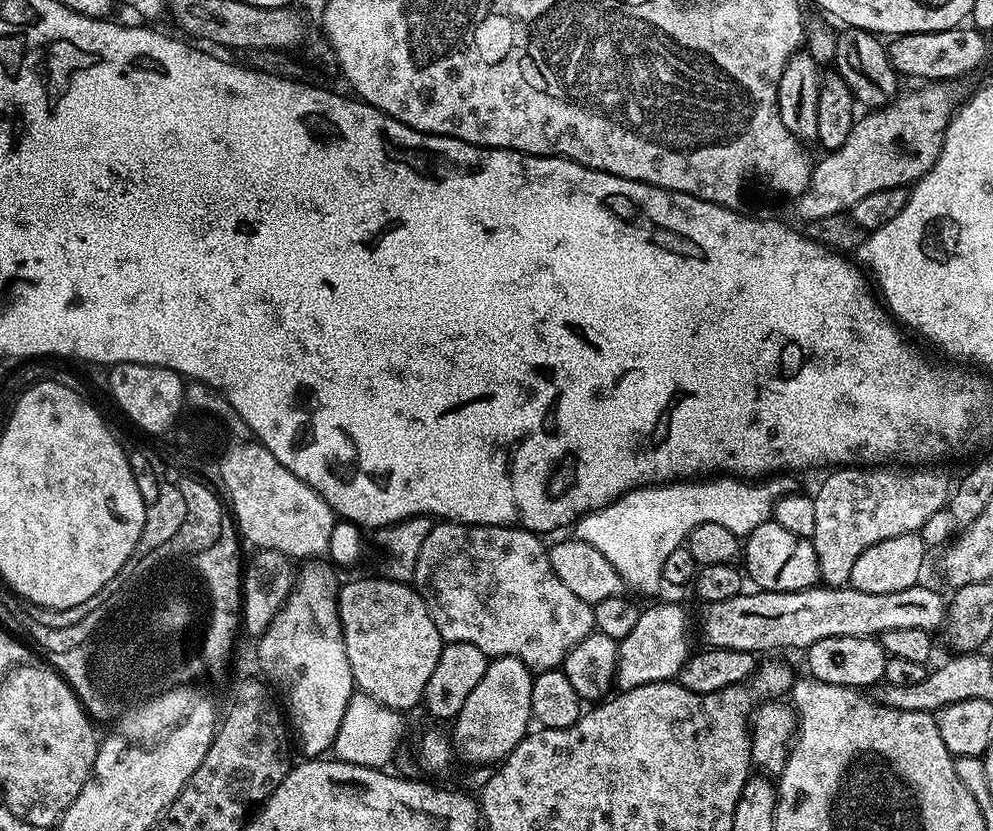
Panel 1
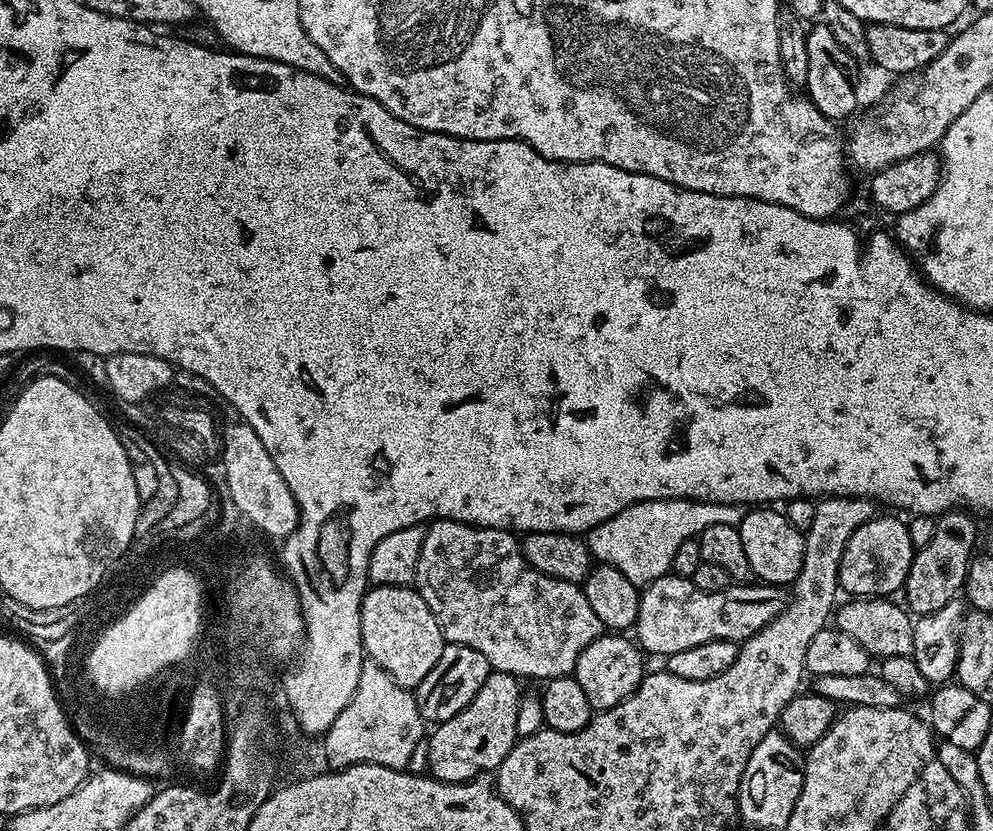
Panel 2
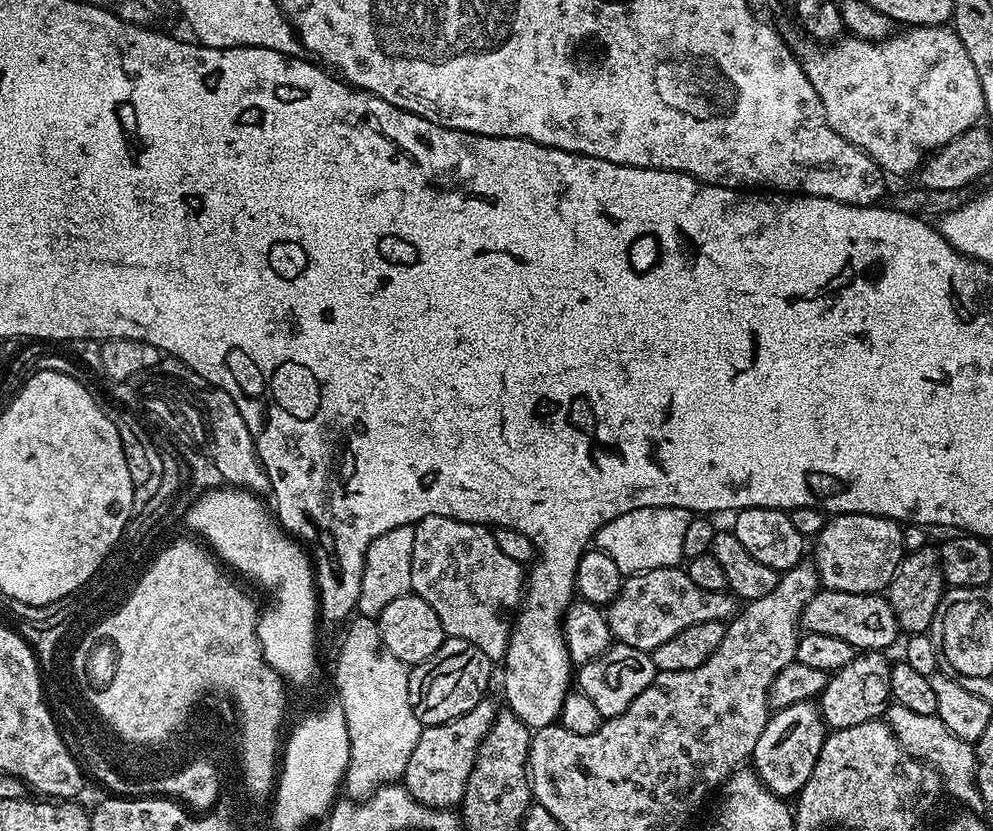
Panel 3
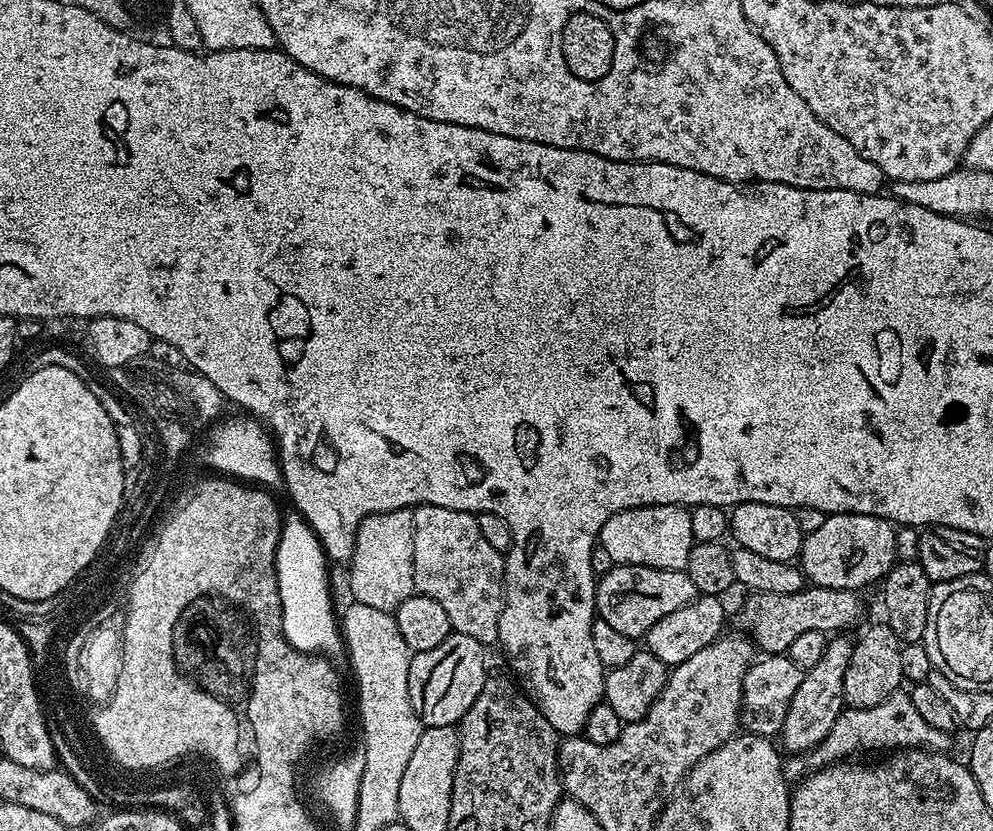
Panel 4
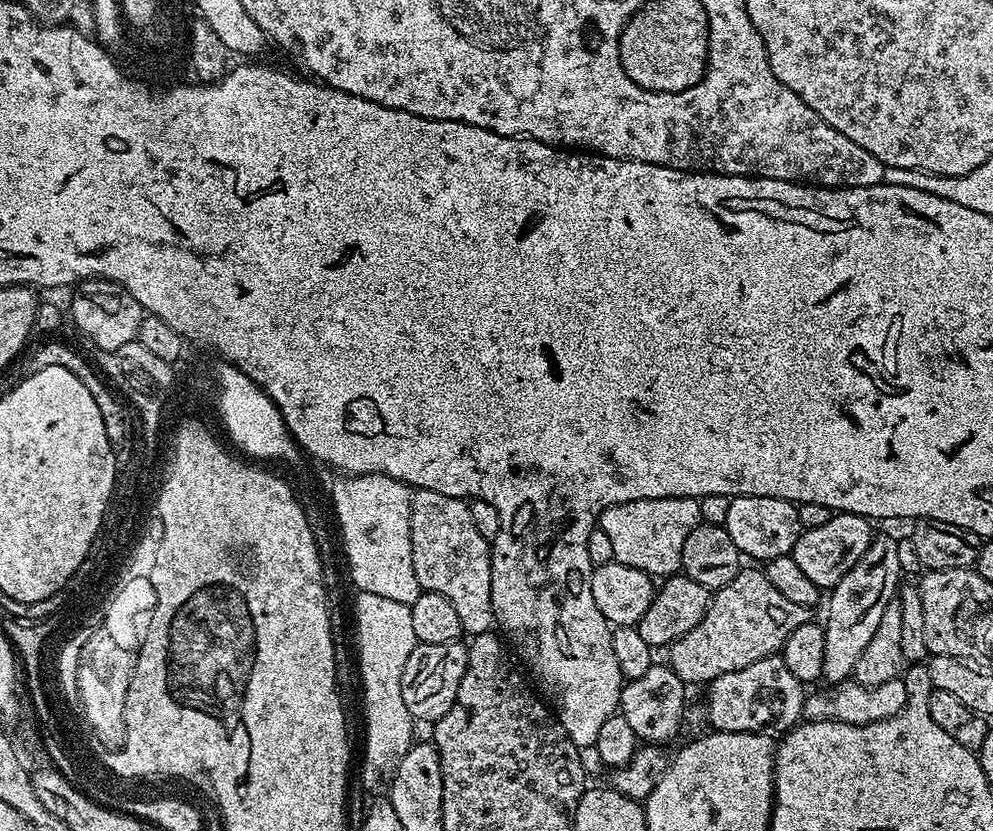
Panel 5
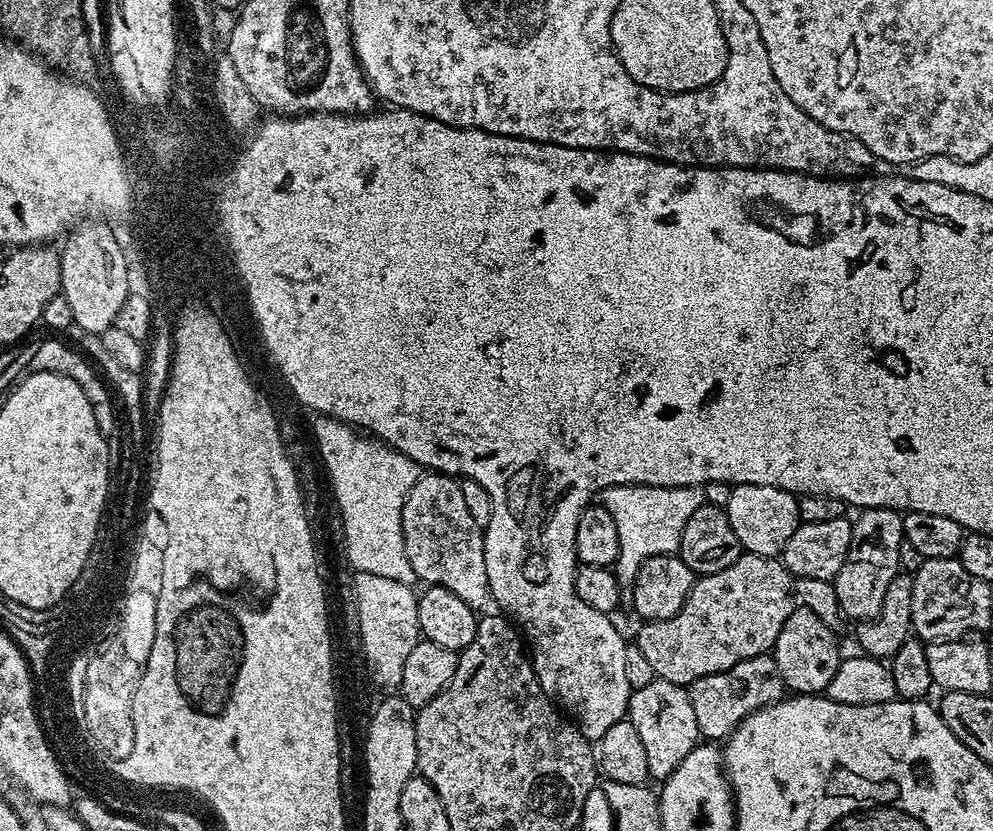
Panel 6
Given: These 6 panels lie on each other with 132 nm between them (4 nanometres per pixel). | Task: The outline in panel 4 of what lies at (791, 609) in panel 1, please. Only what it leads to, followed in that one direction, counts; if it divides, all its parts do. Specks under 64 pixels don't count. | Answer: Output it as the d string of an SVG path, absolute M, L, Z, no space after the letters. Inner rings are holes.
M618 564L596 581L596 614L599 619L610 622L618 634L642 638L650 626L654 626L654 622L666 618L666 614L671 614L673 610L680 610L696 599L697 595L694 582L690 582L687 571Z

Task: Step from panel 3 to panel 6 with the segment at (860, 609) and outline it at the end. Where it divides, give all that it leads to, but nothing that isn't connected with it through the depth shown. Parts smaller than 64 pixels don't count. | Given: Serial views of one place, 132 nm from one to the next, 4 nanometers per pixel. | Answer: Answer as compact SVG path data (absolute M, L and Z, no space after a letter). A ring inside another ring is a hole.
M744 552L726 570L699 577L674 618L641 623L634 647L642 650L657 678L691 686L698 678L730 670L746 658L771 653L793 607L792 573L779 559Z

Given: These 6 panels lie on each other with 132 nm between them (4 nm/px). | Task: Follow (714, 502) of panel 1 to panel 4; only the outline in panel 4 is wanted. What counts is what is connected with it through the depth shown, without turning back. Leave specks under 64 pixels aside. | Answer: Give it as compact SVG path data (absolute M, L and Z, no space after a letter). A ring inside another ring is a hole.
M678 504L631 508L614 514L602 526L599 547L610 554L613 565L633 564L683 572L688 567L694 541L690 534L690 511Z

